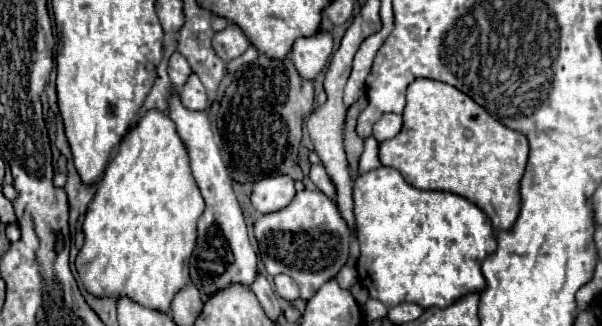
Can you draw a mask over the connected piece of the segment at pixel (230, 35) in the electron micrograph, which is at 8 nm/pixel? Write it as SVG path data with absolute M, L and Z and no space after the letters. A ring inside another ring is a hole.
M231 22L225 30L215 34L213 48L221 60L229 62L229 60L241 56L249 48L249 38L245 36L245 32L237 24Z

